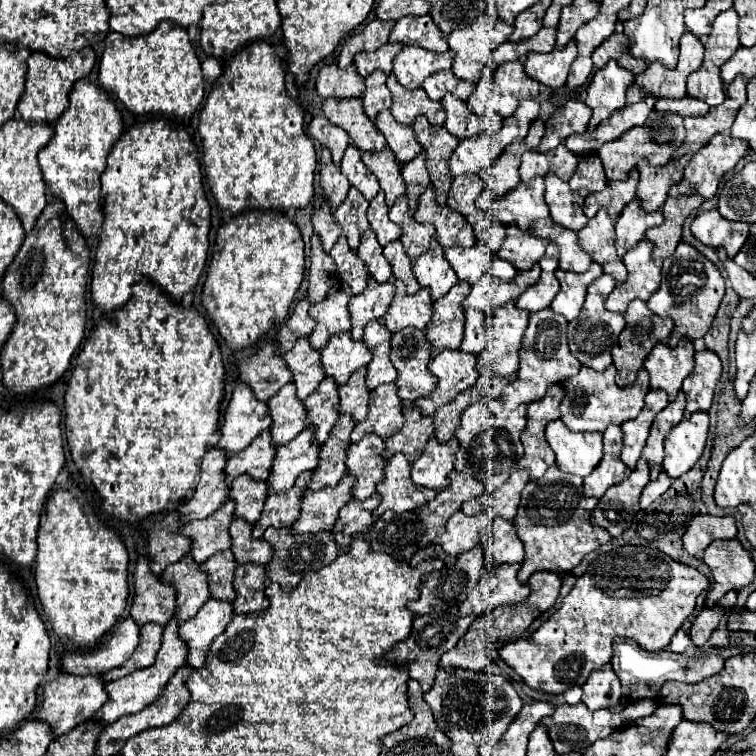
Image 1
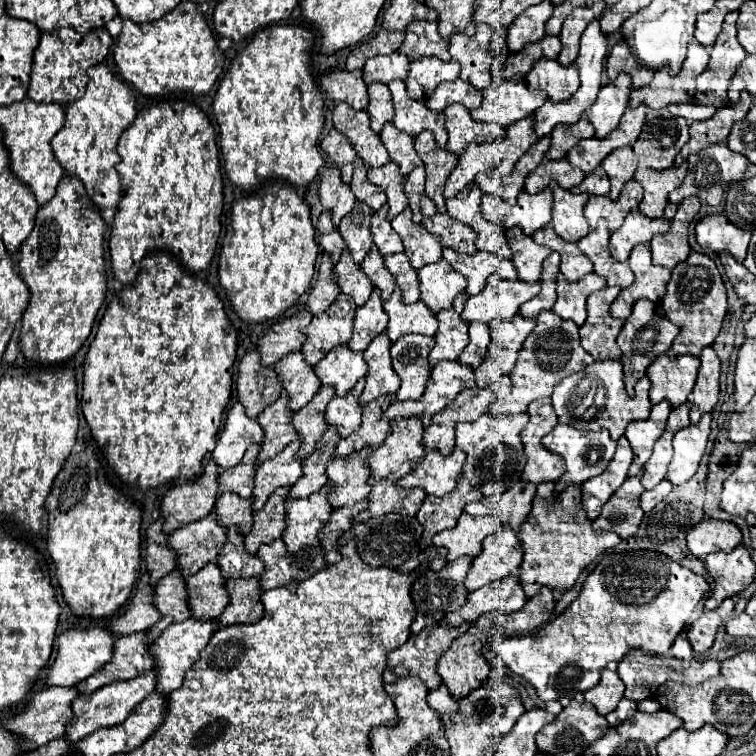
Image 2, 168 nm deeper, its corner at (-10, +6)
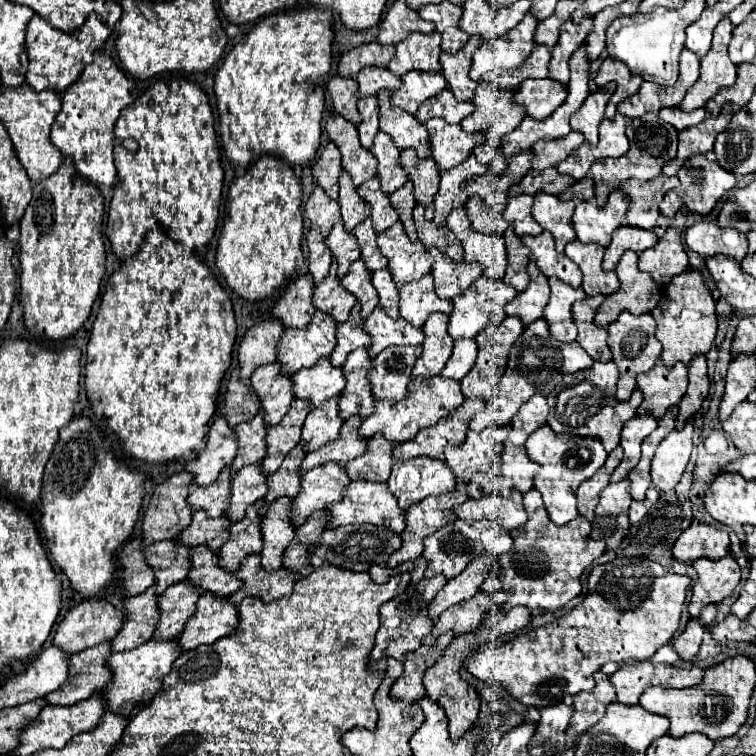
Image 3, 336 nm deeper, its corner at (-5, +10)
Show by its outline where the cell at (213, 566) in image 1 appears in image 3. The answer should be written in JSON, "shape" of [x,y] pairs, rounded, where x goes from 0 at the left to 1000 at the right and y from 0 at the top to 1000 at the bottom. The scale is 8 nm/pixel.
{"shape":[[[249,767],[225,775],[209,791],[212,820],[201,844],[235,844],[246,820],[257,812],[262,791],[265,791],[262,778],[254,775]]]}

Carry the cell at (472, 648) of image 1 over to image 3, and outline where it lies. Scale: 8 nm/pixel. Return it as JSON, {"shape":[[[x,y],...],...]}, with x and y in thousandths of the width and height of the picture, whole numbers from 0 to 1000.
{"shape":[[[601,844],[601,849],[590,857],[587,868],[571,881],[563,886],[561,892],[561,910],[563,910],[563,921],[569,926],[574,926],[579,934],[585,934],[585,939],[590,942],[593,947],[593,968],[595,968],[595,976],[598,981],[606,981],[606,976],[622,966],[622,960],[630,955],[632,950],[632,942],[635,942],[635,921],[616,905],[608,899],[608,884],[616,873],[616,868],[624,862],[624,849],[627,844]]]}

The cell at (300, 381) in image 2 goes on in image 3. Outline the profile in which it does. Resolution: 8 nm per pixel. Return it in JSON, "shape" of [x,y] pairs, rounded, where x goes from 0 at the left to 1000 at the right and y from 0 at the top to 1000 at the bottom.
{"shape":[[[360,479],[336,489],[331,500],[331,513],[341,524],[344,545],[349,548],[352,563],[368,561],[381,545],[384,532],[389,529],[384,497],[373,497],[370,481]]]}

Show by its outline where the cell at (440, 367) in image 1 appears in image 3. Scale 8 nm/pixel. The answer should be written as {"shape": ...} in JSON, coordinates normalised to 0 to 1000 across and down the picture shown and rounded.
{"shape":[[[574,497],[574,500],[550,500],[542,508],[540,524],[532,532],[497,532],[495,545],[476,561],[476,577],[492,579],[492,574],[503,571],[511,582],[519,585],[540,585],[550,577],[553,569],[577,563],[582,553],[590,553],[601,540],[606,540],[614,532],[614,524],[608,519],[608,505]]]}

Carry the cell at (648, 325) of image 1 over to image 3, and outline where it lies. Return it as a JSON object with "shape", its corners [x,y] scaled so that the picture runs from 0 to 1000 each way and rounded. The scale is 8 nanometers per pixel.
{"shape":[[[833,413],[820,415],[807,431],[804,431],[804,458],[810,463],[810,479],[817,484],[817,505],[815,505],[815,526],[820,532],[831,529],[841,513],[841,497],[860,489],[868,476],[873,474],[876,458],[870,455],[870,447],[865,444],[868,426],[862,415],[839,418]]]}

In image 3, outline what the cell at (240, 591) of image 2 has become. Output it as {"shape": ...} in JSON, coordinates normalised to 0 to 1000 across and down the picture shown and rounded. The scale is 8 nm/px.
{"shape":[[[265,786],[257,817],[246,823],[235,852],[241,862],[257,860],[265,852],[280,852],[288,844],[310,839],[315,828],[315,807],[302,791],[283,791],[280,786]]]}

